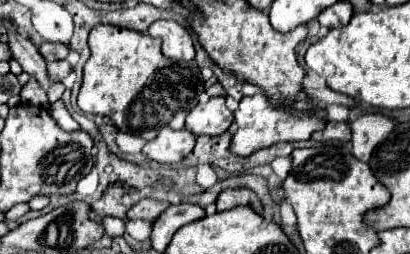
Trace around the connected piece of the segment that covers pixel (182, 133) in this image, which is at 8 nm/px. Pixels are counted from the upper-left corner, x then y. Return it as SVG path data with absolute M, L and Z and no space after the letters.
M162 128L162 132L144 144L142 152L146 158L156 160L160 164L176 164L182 158L186 158L190 154L190 150L194 148L196 138L192 136L192 132L188 130L170 130L170 128Z

